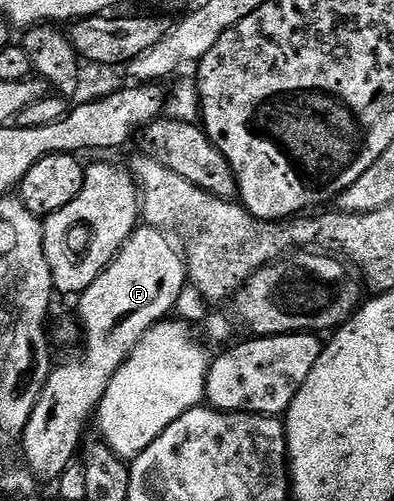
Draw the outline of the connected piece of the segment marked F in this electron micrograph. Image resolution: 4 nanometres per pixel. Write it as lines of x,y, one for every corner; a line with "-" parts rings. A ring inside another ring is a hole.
154,227
135,229
112,264
77,298
84,341
86,337
82,357
51,368
32,419
28,419
28,427
20,434
24,464
39,482
57,483
64,471
75,464
86,424
91,424
92,411
97,410
108,383
148,330
173,314
170,312
182,288
187,288
183,254
162,233
165,232

